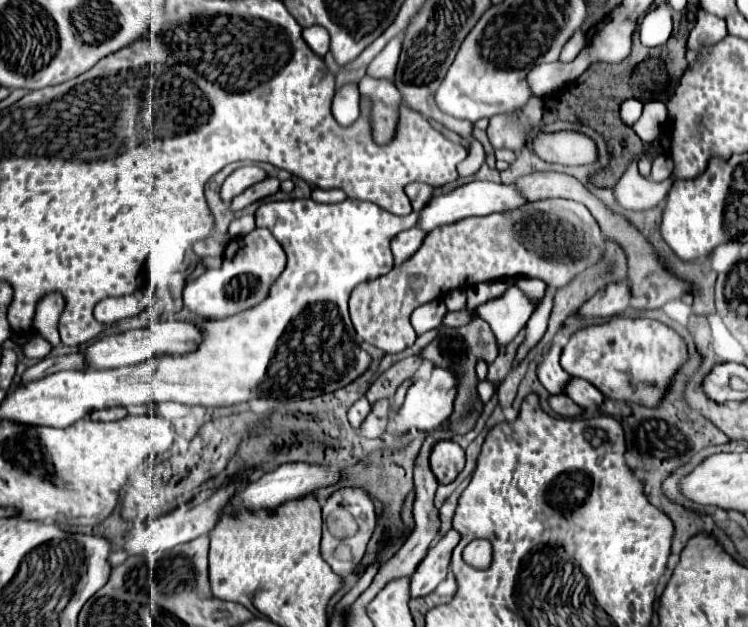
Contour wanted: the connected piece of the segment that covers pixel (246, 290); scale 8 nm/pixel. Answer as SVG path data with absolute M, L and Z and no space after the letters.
M254 229L252 233L232 239L224 251L224 261L218 269L208 269L184 287L184 307L200 317L228 317L258 305L268 295L272 281L284 271L286 253L282 245L268 233L268 229Z

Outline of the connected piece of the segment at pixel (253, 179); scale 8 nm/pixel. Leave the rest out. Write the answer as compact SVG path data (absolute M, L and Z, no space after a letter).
M246 165L246 167L240 167L236 169L222 185L222 191L220 195L224 197L224 201L232 201L236 195L240 195L244 189L248 189L250 185L258 183L266 179L266 171L258 165Z

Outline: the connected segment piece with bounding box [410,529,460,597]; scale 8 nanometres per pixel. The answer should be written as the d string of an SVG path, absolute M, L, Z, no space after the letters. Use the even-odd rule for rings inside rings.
M450 529L420 561L414 575L410 577L410 597L426 597L430 595L438 583L442 583L448 575L448 565L454 547L458 545L460 535Z

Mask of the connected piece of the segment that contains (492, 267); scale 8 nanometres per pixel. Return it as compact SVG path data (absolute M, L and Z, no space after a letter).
M542 199L534 203L524 203L522 207L508 209L502 213L492 213L486 217L468 217L456 225L446 225L434 229L426 235L420 251L412 255L404 265L394 267L384 277L372 279L364 285L358 285L350 295L350 319L360 339L382 349L384 353L400 353L406 347L412 347L416 341L416 331L410 325L410 315L416 307L434 301L446 295L452 289L472 287L484 281L496 281L506 277L536 277L546 285L562 287L574 275L590 267L604 251L602 231L592 217L592 213L576 201L570 199Z

